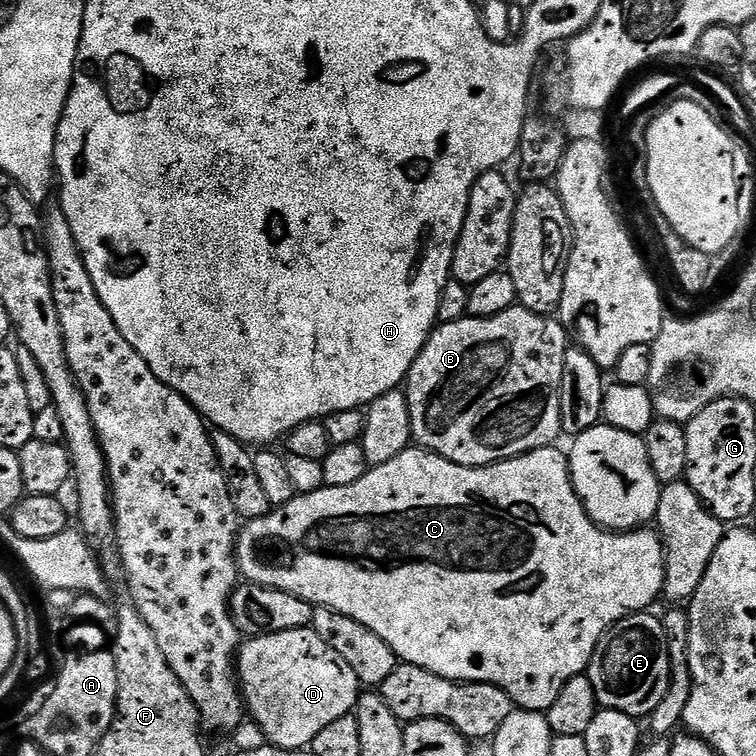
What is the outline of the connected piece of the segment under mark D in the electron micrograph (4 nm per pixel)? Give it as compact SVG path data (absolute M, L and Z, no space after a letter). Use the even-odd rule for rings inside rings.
M311 627L302 630L286 630L278 634L266 634L245 639L238 653L238 683L242 689L242 700L252 711L258 727L264 731L269 745L277 748L307 749L324 727L337 718L349 715L355 709L362 685L358 674L350 670L341 656L334 654L322 638Z

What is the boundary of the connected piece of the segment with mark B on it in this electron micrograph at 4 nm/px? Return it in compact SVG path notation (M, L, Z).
M519 306L511 308L510 310L502 310L502 314L498 314L494 318L474 318L473 316L467 315L464 319L458 322L450 322L449 324L441 324L432 329L432 333L428 336L426 346L418 354L418 358L412 364L412 369L408 372L408 379L406 381L406 395L408 398L408 410L410 412L410 426L412 427L412 439L421 448L425 448L427 452L433 452L438 454L442 458L446 458L451 464L457 464L458 466L470 466L471 468L481 468L487 464L497 464L500 460L509 460L515 456L521 456L527 452L532 452L536 448L546 448L557 443L556 439L561 439L562 433L560 430L560 407L558 406L558 390L562 386L562 362L566 358L570 347L570 337L563 324L560 323L559 319L553 318L552 316L540 316L536 312L531 312L525 308Z

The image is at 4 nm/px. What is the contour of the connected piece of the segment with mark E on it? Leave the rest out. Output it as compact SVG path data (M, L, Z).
M645 610L635 616L627 616L609 628L608 633L598 642L592 660L588 663L587 676L594 686L597 705L601 709L618 710L627 716L637 718L651 717L652 711L666 698L666 690L670 686L670 654L668 639L664 633L664 621L659 615L651 616L651 611Z

